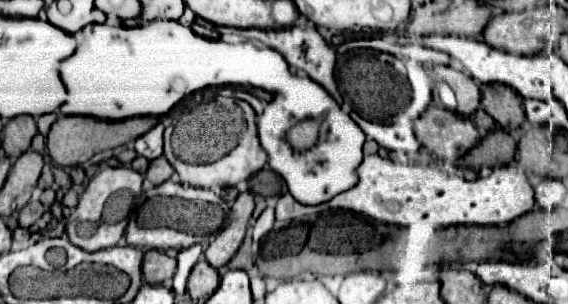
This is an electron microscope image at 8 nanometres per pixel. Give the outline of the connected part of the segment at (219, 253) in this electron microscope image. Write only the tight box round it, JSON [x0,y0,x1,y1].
[204,192,254,270]

